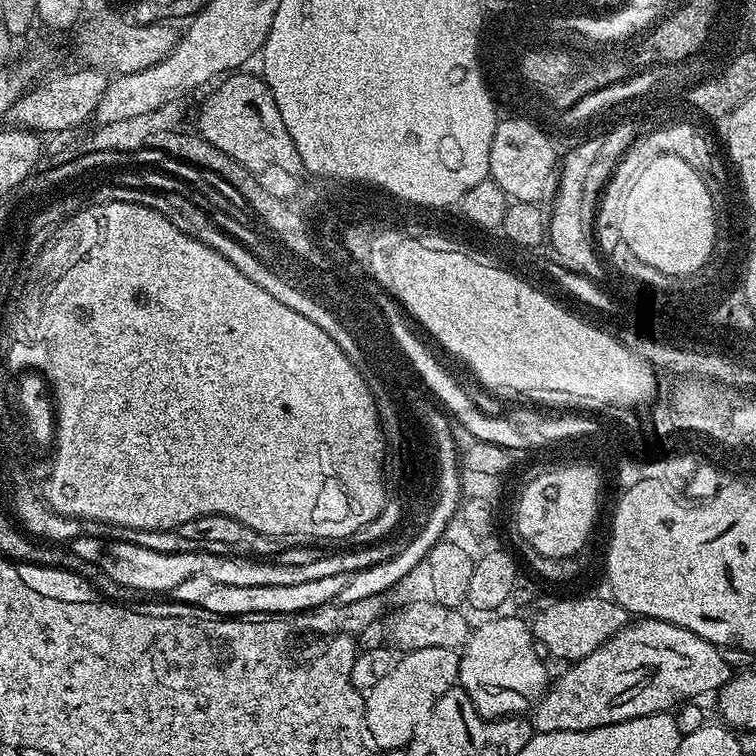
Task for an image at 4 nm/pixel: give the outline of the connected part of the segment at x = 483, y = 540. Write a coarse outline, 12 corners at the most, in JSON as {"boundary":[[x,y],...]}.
{"boundary":[[478,448],[461,465],[462,501],[445,541],[473,561],[494,553],[504,484],[517,451]]}

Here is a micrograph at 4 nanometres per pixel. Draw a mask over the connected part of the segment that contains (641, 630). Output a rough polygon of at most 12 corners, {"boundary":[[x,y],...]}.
{"boundary":[[633,619],[569,663],[536,732],[585,732],[719,692],[717,645]]}

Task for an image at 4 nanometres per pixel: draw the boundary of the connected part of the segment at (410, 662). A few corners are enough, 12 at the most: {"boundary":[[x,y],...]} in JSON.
{"boundary":[[419,648],[368,689],[364,722],[381,750],[407,749],[460,657]]}

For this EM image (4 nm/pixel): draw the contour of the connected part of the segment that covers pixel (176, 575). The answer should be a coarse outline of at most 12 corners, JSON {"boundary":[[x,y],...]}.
{"boundary":[[108,548],[104,575],[123,589],[171,593],[194,578],[258,580],[255,559],[240,572],[212,550],[158,553]]}

